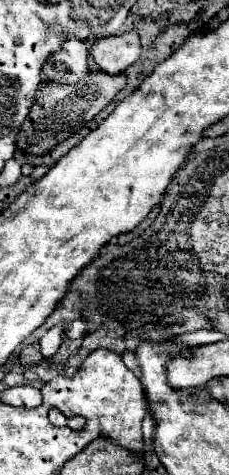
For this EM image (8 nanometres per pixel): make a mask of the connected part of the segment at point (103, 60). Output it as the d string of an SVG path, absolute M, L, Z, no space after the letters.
M137 33L109 35L93 43L93 59L101 71L119 75L141 59L141 39Z

